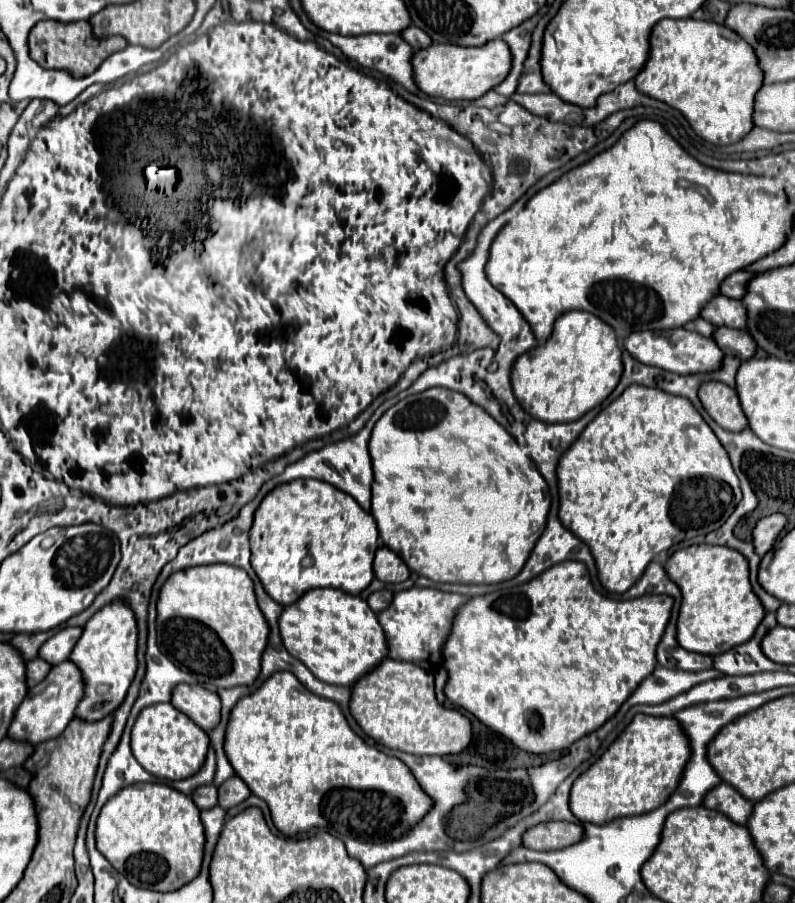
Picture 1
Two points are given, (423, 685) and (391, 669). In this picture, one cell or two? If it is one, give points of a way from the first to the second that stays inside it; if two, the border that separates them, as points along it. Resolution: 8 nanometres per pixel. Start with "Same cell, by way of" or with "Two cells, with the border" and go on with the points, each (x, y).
Same cell, by way of (423, 680), (403, 671)

